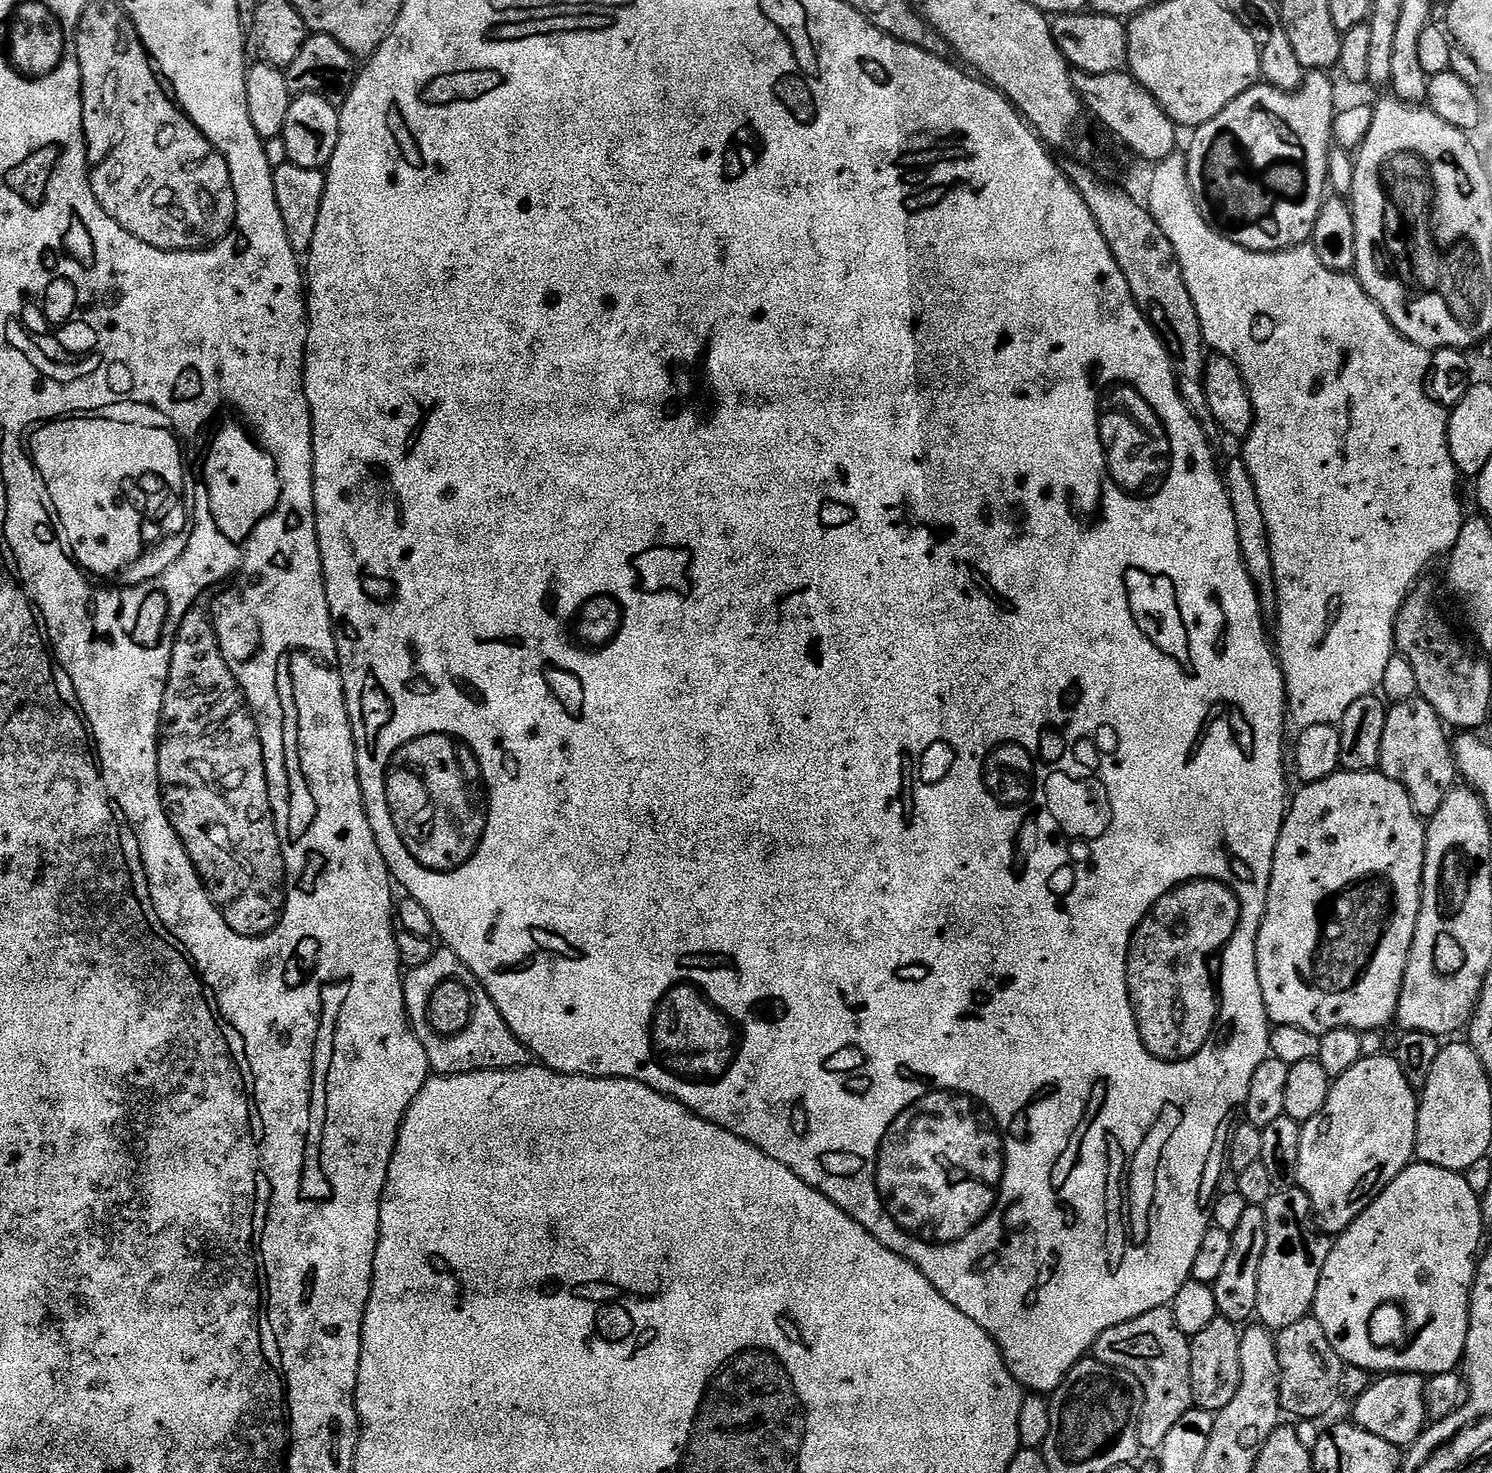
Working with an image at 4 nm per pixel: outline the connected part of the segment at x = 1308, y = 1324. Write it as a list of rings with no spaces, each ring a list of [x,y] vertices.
[[[1310,1314],[1294,1326],[1286,1326],[1275,1333],[1278,1370],[1280,1371],[1280,1406],[1297,1421],[1319,1421],[1340,1400],[1346,1388],[1346,1365],[1330,1346],[1322,1322]]]

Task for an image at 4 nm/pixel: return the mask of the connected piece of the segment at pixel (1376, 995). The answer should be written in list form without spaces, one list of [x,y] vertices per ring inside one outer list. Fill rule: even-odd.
[[[1379,770],[1370,772],[1335,772],[1322,782],[1305,784],[1296,797],[1291,797],[1286,808],[1284,825],[1274,850],[1272,877],[1266,898],[1264,921],[1256,943],[1256,965],[1258,982],[1262,986],[1262,998],[1273,1025],[1285,1024],[1310,1030],[1310,1034],[1321,1037],[1330,1030],[1353,1028],[1358,1033],[1381,1031],[1396,1020],[1402,982],[1408,965],[1408,955],[1414,942],[1414,930],[1418,926],[1420,913],[1420,890],[1424,886],[1424,838],[1425,821],[1414,810],[1410,794],[1394,778]]]

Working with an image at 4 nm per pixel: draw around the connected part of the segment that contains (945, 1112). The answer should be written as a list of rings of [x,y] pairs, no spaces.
[[[937,1090],[915,1100],[905,1112],[894,1118],[876,1158],[876,1189],[880,1191],[885,1210],[908,1235],[927,1244],[956,1248],[956,1242],[985,1220],[1002,1198],[1002,1178],[1007,1169],[1007,1137],[991,1108],[992,1105],[984,1102],[981,1096]]]

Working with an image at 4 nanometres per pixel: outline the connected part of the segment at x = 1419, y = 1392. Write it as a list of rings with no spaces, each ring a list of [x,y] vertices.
[[[1397,1372],[1373,1379],[1363,1392],[1355,1397],[1351,1419],[1356,1427],[1390,1442],[1395,1448],[1407,1449],[1415,1444],[1429,1423],[1424,1386],[1426,1380],[1419,1372]]]

